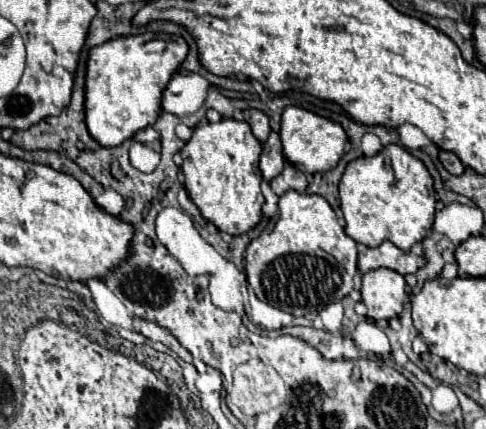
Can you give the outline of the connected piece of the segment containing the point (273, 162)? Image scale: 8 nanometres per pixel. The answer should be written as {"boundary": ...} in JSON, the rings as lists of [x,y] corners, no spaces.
{"boundary":[[[271,132],[269,140],[263,144],[263,154],[261,154],[261,162],[259,162],[259,170],[265,182],[273,180],[277,174],[281,174],[285,166],[285,158],[283,158],[283,150],[281,150],[281,140],[279,134]]]}

